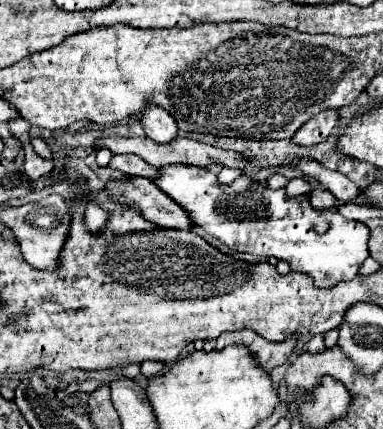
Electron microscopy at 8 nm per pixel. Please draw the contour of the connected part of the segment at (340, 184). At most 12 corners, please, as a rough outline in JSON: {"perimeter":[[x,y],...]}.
{"perimeter":[[293,165],[321,181],[339,201],[353,201],[361,189],[345,175],[321,165]]}

